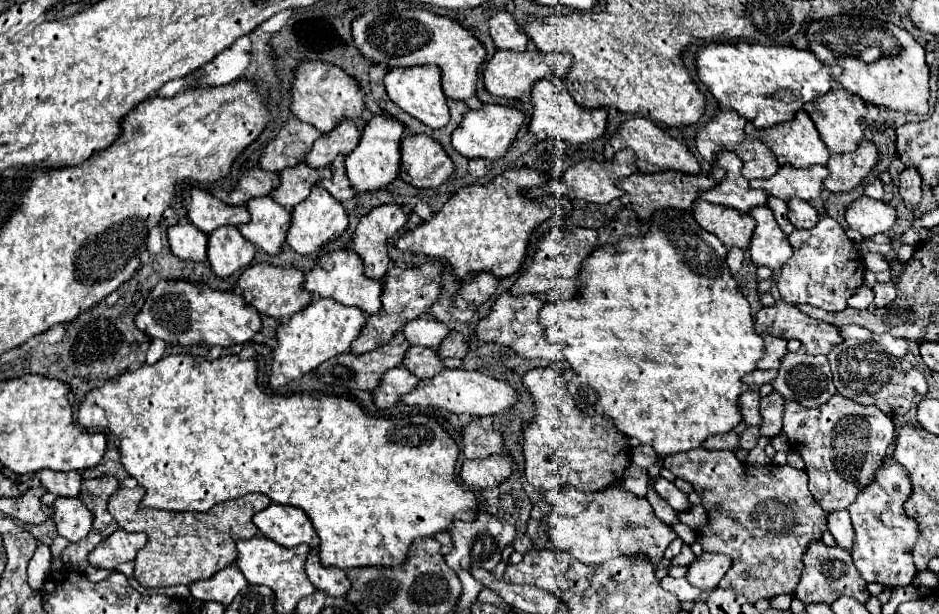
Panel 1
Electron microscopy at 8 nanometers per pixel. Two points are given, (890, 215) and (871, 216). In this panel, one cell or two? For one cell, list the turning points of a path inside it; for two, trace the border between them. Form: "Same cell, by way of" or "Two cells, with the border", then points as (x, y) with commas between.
Same cell, by way of (880, 215)

